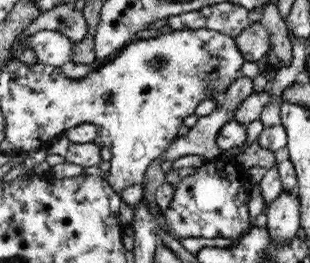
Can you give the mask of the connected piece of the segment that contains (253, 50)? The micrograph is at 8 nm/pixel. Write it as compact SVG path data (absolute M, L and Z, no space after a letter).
M250 21L247 28L233 39L246 61L257 63L272 49L268 31L260 21Z

